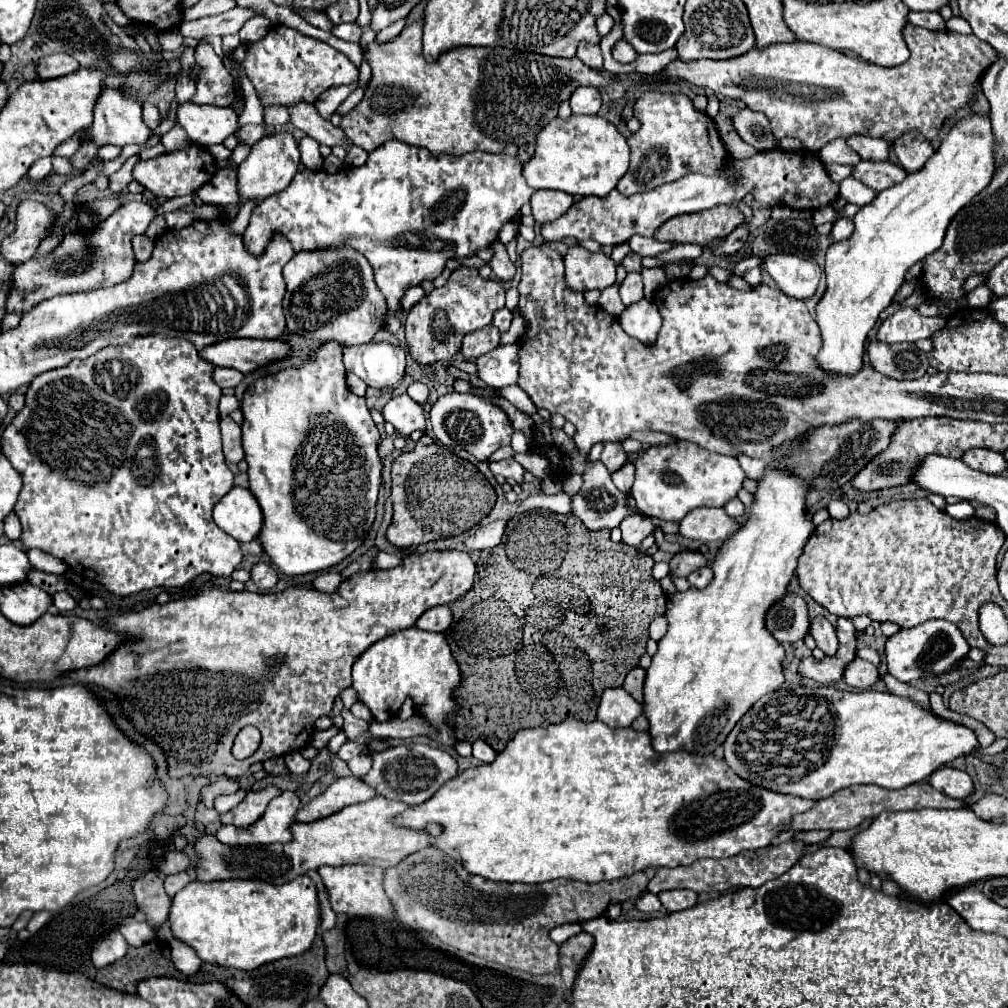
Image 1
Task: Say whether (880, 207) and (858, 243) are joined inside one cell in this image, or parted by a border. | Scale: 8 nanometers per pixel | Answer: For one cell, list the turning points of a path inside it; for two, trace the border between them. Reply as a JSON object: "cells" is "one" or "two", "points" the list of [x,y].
{"cells":"one","points":[[873,219]]}

